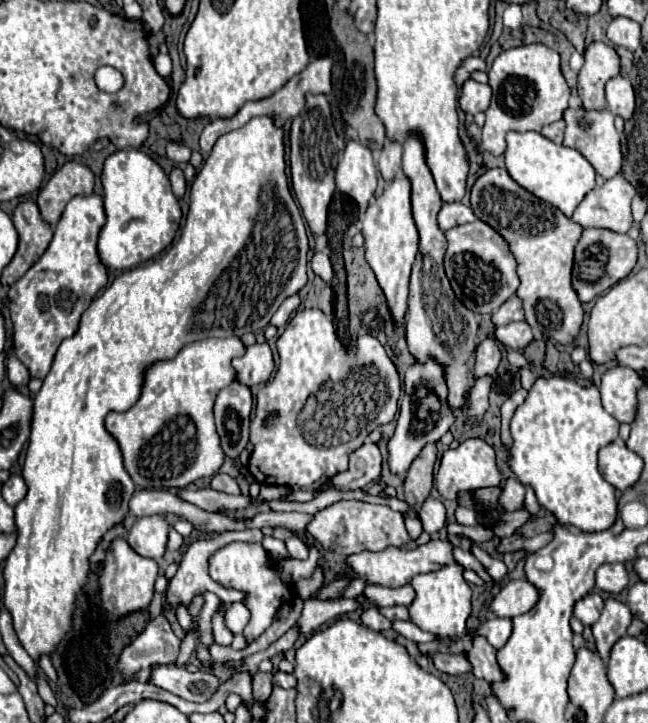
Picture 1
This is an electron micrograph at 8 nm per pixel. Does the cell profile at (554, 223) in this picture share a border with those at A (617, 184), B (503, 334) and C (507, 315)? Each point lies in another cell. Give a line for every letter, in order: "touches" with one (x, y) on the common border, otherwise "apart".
A: touches (575, 222)
B: touches (530, 327)
C: touches (522, 306)

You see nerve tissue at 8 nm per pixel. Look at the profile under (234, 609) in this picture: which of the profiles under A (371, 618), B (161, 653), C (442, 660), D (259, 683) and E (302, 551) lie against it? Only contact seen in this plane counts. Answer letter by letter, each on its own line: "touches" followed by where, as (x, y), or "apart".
A: apart
B: apart
C: apart
D: apart
E: apart

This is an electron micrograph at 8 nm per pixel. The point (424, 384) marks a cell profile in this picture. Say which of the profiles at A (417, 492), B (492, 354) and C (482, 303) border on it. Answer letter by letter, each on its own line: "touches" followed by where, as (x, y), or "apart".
A: touches (416, 456)
B: apart
C: apart

